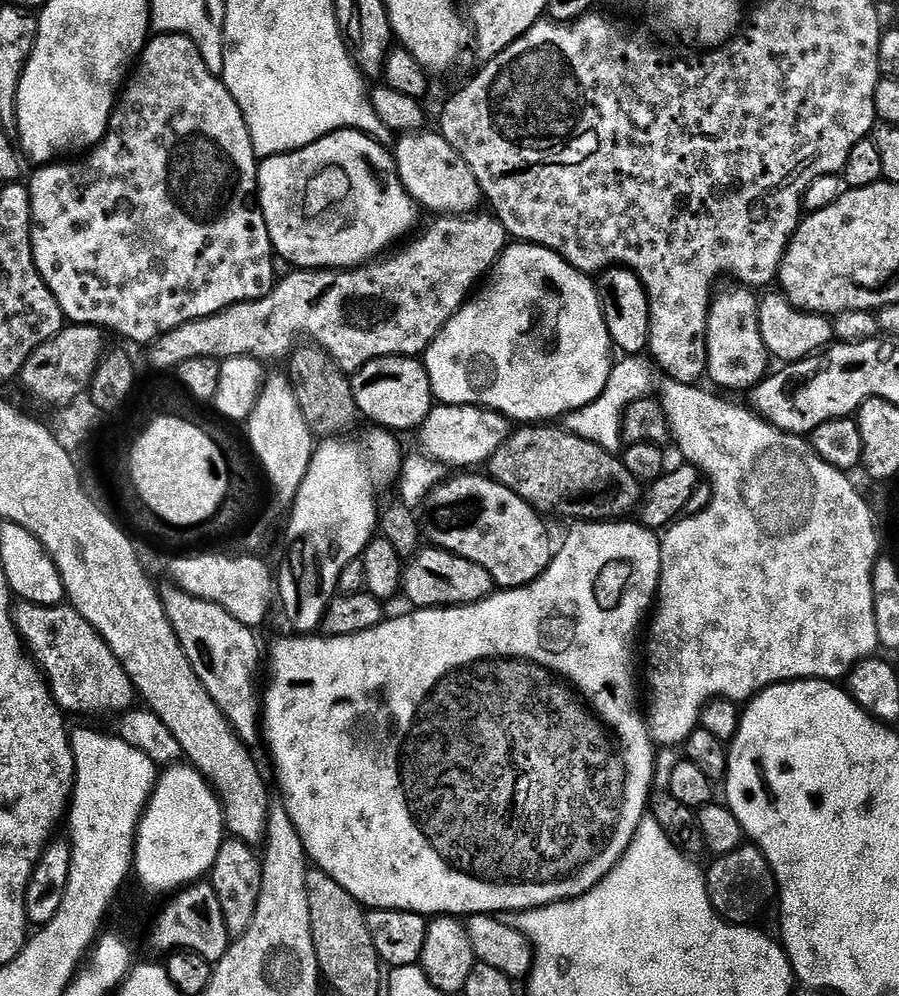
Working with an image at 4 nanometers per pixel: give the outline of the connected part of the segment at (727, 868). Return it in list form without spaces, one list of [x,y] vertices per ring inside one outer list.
[[[745,842],[735,848],[730,854],[717,856],[711,861],[713,864],[706,868],[708,881],[708,897],[716,908],[716,913],[729,924],[748,926],[753,923],[755,916],[764,912],[768,903],[773,903],[777,895],[776,877],[772,874],[772,867],[762,854],[762,850],[751,842]]]

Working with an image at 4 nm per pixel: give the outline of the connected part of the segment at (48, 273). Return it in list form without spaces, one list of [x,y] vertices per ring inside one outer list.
[[[156,34],[149,39],[116,101],[116,109],[112,111],[112,120],[104,139],[77,160],[80,160],[77,164],[53,162],[37,167],[32,182],[27,185],[32,195],[32,263],[71,323],[94,324],[109,333],[117,332],[136,344],[148,346],[159,336],[165,336],[186,322],[213,316],[248,300],[261,300],[272,291],[278,275],[272,265],[272,239],[258,199],[258,157],[252,145],[248,123],[223,79],[208,69],[198,46],[190,37]]]

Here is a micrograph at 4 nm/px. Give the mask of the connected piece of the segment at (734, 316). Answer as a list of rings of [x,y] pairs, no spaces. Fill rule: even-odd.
[[[736,286],[733,292],[724,292],[715,297],[712,302],[712,309],[708,311],[708,370],[707,379],[713,380],[714,383],[730,388],[734,392],[751,390],[769,375],[770,357],[768,347],[762,342],[762,334],[760,333],[760,302],[757,293],[744,286]]]

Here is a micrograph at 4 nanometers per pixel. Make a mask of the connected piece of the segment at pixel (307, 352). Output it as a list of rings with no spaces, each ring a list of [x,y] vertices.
[[[300,346],[293,351],[290,357],[290,363],[292,363],[290,383],[296,389],[296,397],[298,398],[298,406],[302,410],[302,418],[306,418],[306,426],[312,431],[313,437],[339,437],[341,434],[347,433],[347,428],[355,420],[358,420],[356,403],[354,402],[354,394],[352,393],[352,381],[349,373],[340,369],[340,365],[336,363],[335,358],[329,352],[324,351],[319,346],[311,347],[303,348],[303,346]]]

